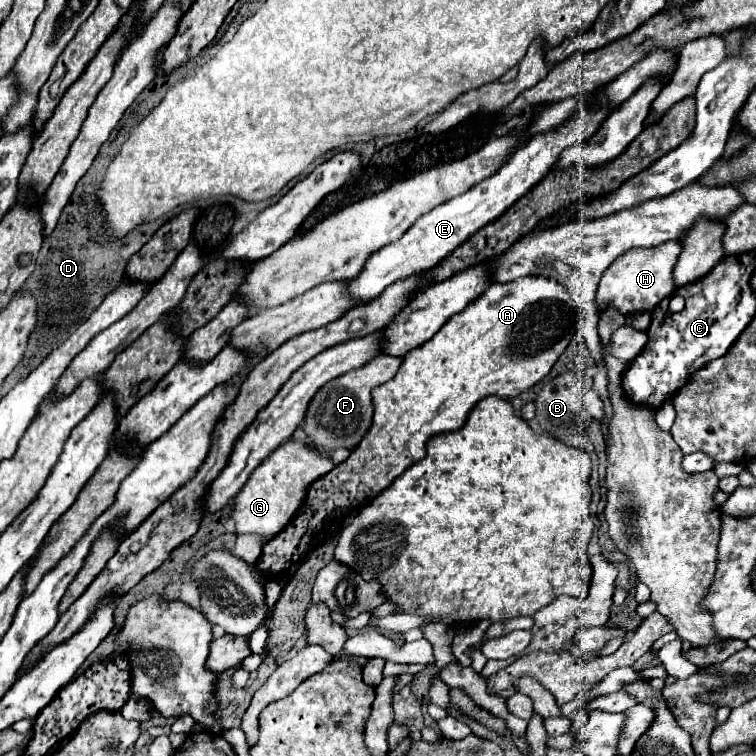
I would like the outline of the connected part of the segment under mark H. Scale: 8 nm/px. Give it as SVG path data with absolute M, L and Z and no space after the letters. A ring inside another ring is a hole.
M664 242L656 248L632 248L618 256L608 266L598 284L596 290L598 312L604 312L610 306L618 310L622 316L636 312L652 312L652 308L656 308L664 298L668 298L674 292L674 282L670 276L680 250L682 248L678 242Z

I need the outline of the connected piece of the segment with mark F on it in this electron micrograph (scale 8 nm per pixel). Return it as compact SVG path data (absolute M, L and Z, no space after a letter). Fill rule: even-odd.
M390 354L376 356L362 368L346 372L344 376L340 376L336 380L330 380L328 384L324 384L324 388L320 388L316 392L316 396L310 400L306 416L304 416L304 432L318 450L324 450L324 452L332 452L338 448L354 450L360 444L362 436L366 434L366 430L372 422L370 392L376 386L394 378L400 362L402 362L400 358L390 356Z

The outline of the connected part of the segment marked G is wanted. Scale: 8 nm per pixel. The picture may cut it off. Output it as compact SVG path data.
M288 440L280 444L248 478L244 488L236 494L230 518L236 524L236 534L258 534L262 538L276 536L300 508L306 488L334 468L332 460L312 448Z

